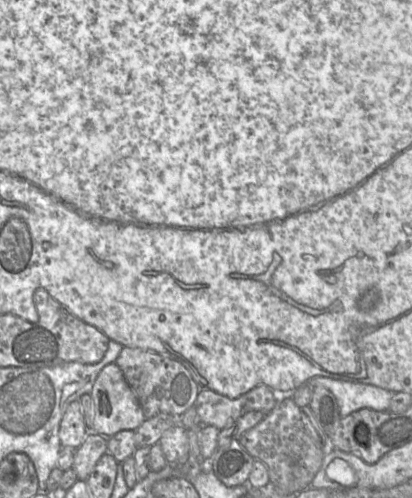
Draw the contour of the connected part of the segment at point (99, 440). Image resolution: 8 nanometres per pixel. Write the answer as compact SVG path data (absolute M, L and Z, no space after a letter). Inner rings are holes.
M90 432L76 449L72 469L78 480L86 481L100 458L107 453L108 438Z

